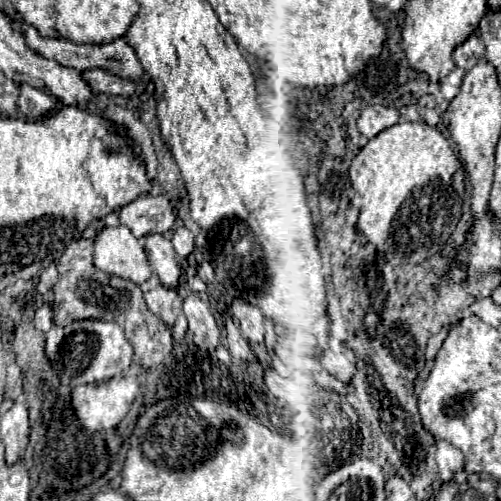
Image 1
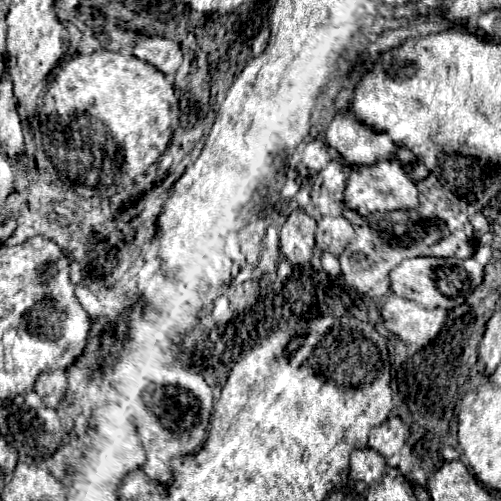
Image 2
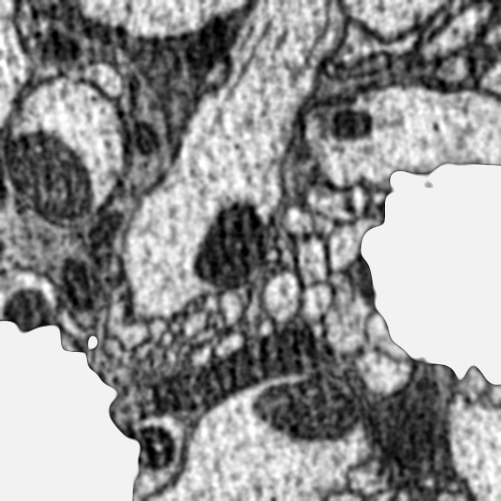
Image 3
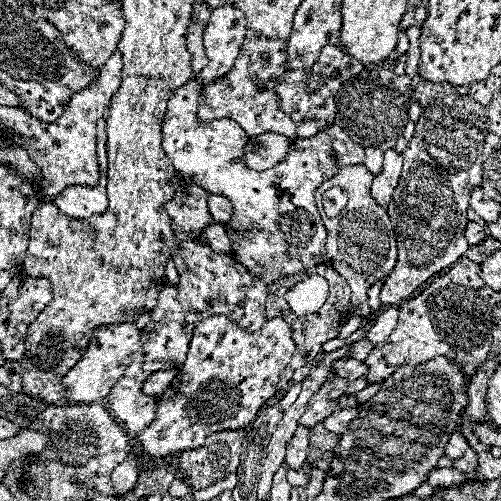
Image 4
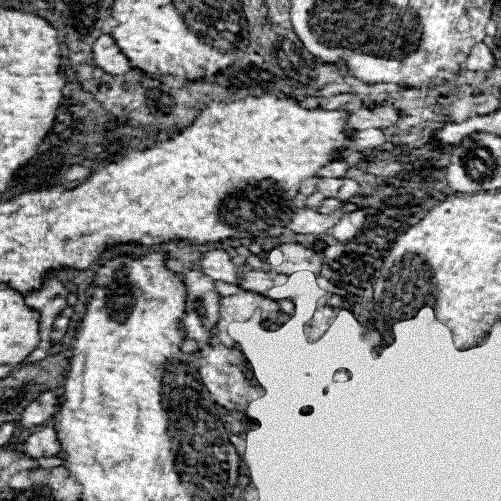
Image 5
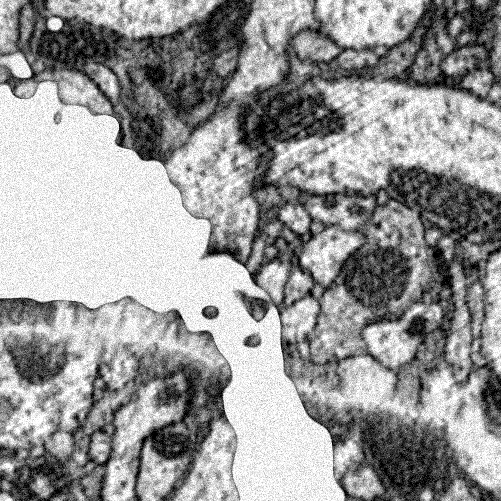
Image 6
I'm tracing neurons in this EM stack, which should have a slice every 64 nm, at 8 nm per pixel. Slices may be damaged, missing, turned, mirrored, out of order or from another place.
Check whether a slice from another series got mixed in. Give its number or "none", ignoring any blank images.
4

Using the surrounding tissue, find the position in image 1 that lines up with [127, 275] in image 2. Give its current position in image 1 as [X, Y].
[374, 357]

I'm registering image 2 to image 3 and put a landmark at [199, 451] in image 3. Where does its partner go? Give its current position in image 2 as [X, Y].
[229, 411]

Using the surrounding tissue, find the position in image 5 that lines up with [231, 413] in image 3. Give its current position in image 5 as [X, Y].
[426, 232]

